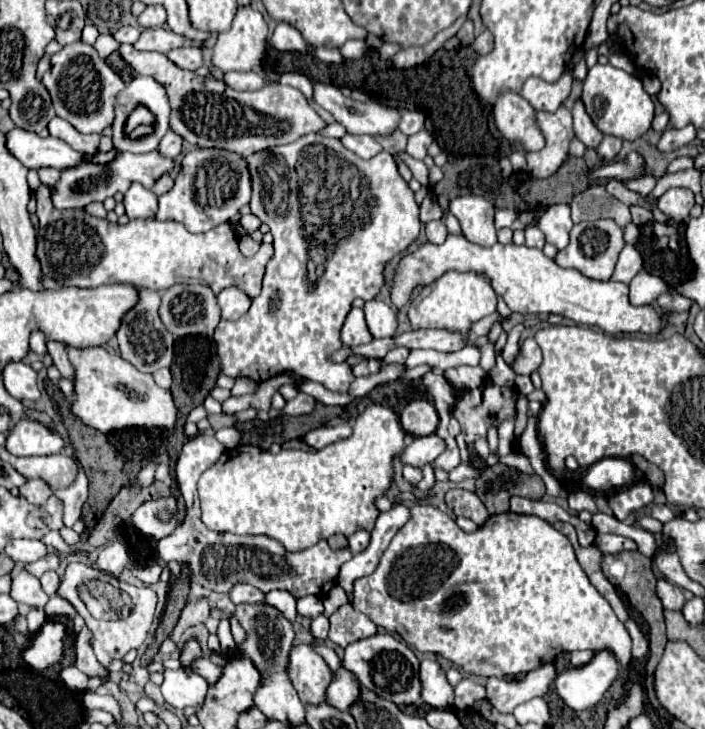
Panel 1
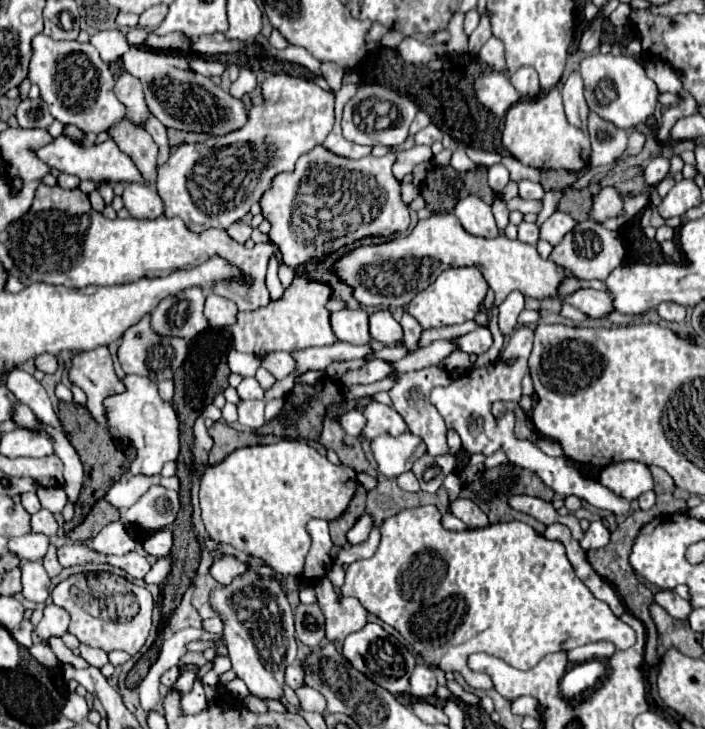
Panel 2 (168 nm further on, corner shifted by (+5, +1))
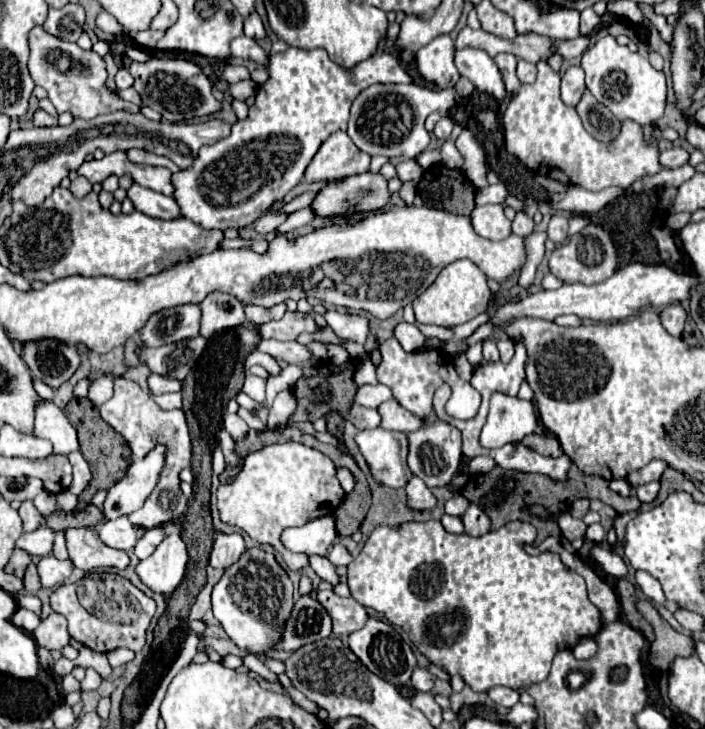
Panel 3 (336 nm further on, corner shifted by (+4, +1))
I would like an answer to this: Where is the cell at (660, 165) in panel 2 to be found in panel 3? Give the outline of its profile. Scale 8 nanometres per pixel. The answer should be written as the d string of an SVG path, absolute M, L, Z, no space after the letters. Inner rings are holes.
M675 146L671 150L661 152L661 160L663 160L665 168L679 168L679 166L689 162L689 152L685 148L681 148L681 146Z

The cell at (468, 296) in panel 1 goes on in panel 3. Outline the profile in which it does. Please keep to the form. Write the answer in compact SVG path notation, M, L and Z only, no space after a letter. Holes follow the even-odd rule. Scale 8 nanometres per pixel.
M457 260L449 266L445 266L437 280L413 302L415 318L421 324L435 324L435 326L459 326L463 322L469 322L471 318L479 316L489 308L493 294L487 286L487 276L471 264L471 260Z

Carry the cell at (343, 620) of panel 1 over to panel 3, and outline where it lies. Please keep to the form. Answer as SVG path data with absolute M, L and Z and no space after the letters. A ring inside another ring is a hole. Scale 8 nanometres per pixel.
M319 590L317 600L329 612L335 636L347 636L355 630L361 630L369 618L367 610L355 598L341 598L333 590Z

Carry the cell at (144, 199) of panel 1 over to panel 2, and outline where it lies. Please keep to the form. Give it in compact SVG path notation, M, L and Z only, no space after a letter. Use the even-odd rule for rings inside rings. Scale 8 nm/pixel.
M126 184L124 194L124 208L130 212L132 218L158 218L162 216L162 200L156 188L146 184Z

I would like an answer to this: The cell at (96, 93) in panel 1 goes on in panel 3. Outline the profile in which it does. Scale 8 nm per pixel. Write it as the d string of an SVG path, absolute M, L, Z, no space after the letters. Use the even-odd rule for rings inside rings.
M35 26L29 32L29 72L37 86L43 86L49 94L49 100L57 108L59 114L71 112L75 118L95 118L99 114L109 114L115 110L141 112L137 104L121 100L115 92L109 92L105 86L105 62L93 50L81 50L77 44L59 40L43 30L43 26Z

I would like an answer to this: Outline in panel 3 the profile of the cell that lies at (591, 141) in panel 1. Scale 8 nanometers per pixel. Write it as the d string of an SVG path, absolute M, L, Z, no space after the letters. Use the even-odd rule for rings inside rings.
M569 66L561 74L561 100L569 106L575 106L579 102L579 96L585 88L585 72L581 66Z

